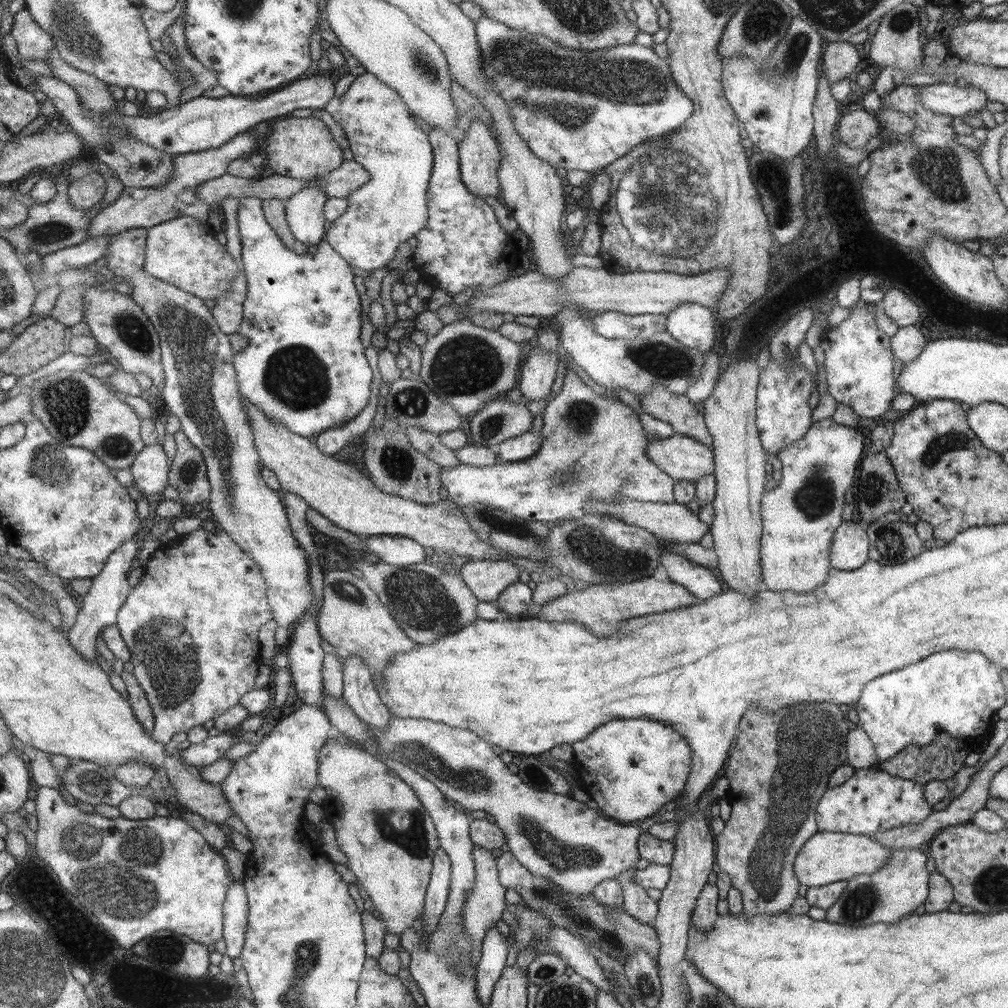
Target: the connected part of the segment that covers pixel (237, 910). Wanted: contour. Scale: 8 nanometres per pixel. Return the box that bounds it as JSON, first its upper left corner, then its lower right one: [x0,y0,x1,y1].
[224,879,249,959]

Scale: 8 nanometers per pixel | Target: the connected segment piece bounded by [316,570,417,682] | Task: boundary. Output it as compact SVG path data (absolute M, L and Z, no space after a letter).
M331 570L322 578L322 603L316 617L319 636L337 649L338 653L345 655L359 655L370 668L373 682L380 679L380 672L385 670L392 654L414 649L417 644L397 626L388 607L379 599L379 596L368 586L363 578L355 578L343 570Z

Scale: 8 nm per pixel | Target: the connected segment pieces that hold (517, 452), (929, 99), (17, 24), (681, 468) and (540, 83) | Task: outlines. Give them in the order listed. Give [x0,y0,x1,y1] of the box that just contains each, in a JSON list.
[[494,430,540,462],[918,82,989,117],[12,8,56,60],[646,434,714,483],[475,16,692,173]]

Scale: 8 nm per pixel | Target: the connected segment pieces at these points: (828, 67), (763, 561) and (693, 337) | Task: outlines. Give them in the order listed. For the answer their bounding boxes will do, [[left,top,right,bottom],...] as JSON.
[[820,41,860,84],[760,419,863,592],[665,302,715,354]]

